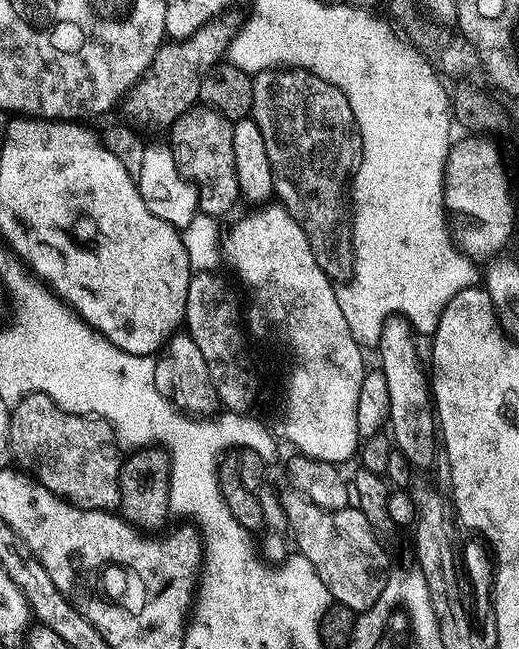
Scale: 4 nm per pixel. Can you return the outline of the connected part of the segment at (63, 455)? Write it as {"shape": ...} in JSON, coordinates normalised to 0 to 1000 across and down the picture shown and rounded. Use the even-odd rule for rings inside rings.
{"shape":[[[79,604],[29,618],[21,638],[23,706],[44,726],[67,733],[106,764],[154,783],[191,789],[229,784],[235,690],[206,647],[121,635]]]}

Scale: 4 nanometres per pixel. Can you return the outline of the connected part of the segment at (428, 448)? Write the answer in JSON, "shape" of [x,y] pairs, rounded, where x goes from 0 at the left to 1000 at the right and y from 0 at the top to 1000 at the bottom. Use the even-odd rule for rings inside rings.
{"shape":[[[755,488],[738,499],[736,521],[724,535],[724,545],[732,549],[728,561],[748,596],[750,638],[748,663],[761,692],[771,695],[796,721],[830,723],[838,716],[838,706],[844,700],[844,653],[838,646],[838,633],[830,621],[829,592],[823,575],[817,573],[805,555],[805,542],[798,530],[798,519],[792,501],[776,488]]]}

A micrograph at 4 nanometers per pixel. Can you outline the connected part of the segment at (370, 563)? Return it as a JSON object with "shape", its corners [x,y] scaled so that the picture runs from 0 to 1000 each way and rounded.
{"shape":[[[565,750],[549,753],[538,760],[539,777],[555,800],[555,820],[570,820],[576,855],[590,858],[597,872],[613,878],[613,891],[624,898],[622,911],[645,929],[665,931],[688,946],[705,941],[728,928],[728,915],[744,903],[751,880],[748,857],[717,821],[721,809],[694,790],[692,781],[626,787]]]}

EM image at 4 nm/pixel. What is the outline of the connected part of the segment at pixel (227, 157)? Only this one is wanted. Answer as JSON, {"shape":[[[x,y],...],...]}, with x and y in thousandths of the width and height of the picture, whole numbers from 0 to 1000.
{"shape":[[[380,163],[351,176],[328,193],[328,227],[343,262],[378,288],[385,300],[383,325],[391,331],[426,336],[464,307],[459,262],[451,247],[449,186],[410,166]]]}

